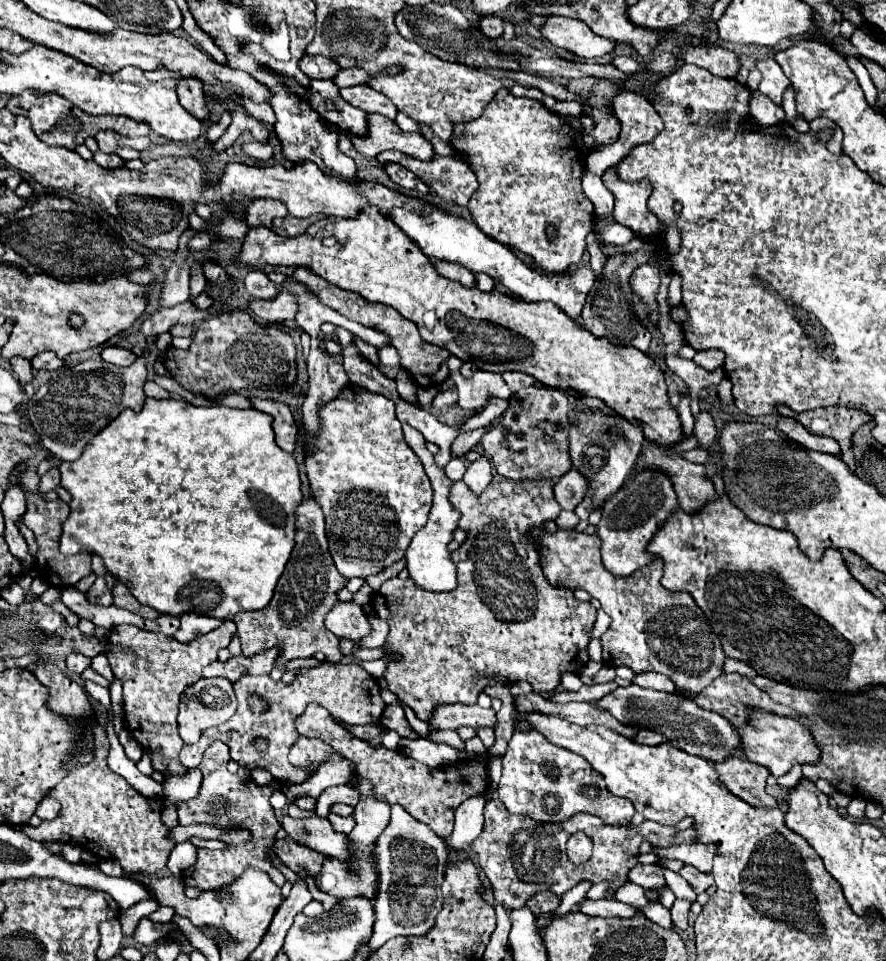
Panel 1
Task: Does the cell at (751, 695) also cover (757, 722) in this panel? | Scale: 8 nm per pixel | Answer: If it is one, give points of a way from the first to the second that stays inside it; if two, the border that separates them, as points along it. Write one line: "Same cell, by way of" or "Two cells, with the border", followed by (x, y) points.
Two cells, with the border (736, 728), (740, 728), (741, 722), (747, 721), (748, 707), (755, 707), (758, 708), (758, 711), (775, 712), (775, 714), (784, 716)

